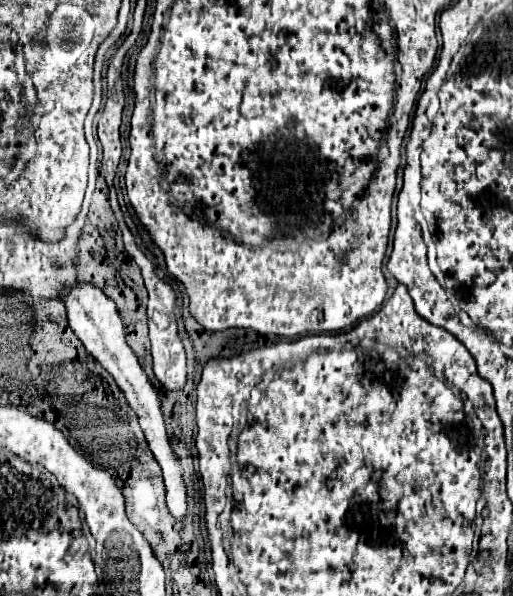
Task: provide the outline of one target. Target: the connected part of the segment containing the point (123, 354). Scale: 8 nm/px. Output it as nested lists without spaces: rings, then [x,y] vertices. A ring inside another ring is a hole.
[[[75,283],[71,291],[61,291],[61,301],[67,307],[69,327],[73,329],[77,339],[83,343],[87,353],[111,373],[111,377],[115,379],[119,389],[125,393],[125,399],[127,399],[129,407],[137,413],[139,425],[141,425],[141,429],[145,433],[145,439],[147,439],[147,445],[149,445],[151,453],[155,455],[155,459],[157,459],[157,463],[161,465],[161,471],[163,471],[163,479],[165,479],[165,487],[167,487],[167,509],[175,517],[177,523],[183,523],[183,519],[187,515],[187,487],[185,487],[185,479],[183,479],[183,467],[179,463],[177,453],[171,447],[169,433],[165,429],[165,419],[163,419],[163,411],[161,411],[159,393],[151,385],[147,373],[143,371],[143,367],[137,359],[137,355],[131,351],[131,347],[125,341],[123,317],[117,309],[115,301],[109,299],[93,283]]]

